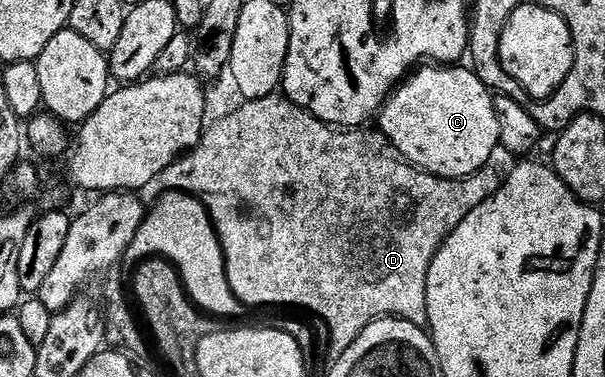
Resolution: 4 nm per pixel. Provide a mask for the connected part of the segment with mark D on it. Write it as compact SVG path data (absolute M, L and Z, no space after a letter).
M273 96L270 98L253 98L251 100L244 100L239 103L241 106L237 110L229 112L225 118L220 118L216 123L209 125L204 133L200 136L200 142L197 146L193 146L187 154L179 157L176 161L166 167L160 173L158 179L159 185L164 185L165 191L179 190L182 194L189 194L192 198L197 198L201 204L206 208L206 212L212 221L212 227L216 230L216 234L220 238L220 246L224 250L224 267L228 273L228 283L233 292L236 293L237 298L245 307L248 306L301 306L304 310L313 310L322 321L328 322L328 334L332 337L332 355L333 359L340 358L342 352L346 352L346 348L350 348L350 344L354 344L354 340L358 340L358 336L371 323L376 322L380 318L405 318L410 324L415 326L427 327L428 325L428 309L426 308L426 280L428 279L428 269L434 260L436 253L440 251L441 244L444 243L450 236L450 232L454 232L454 228L458 228L458 224L462 224L462 220L466 220L466 216L470 216L470 212L474 212L474 208L478 208L478 204L482 204L486 200L490 200L490 196L494 196L494 192L500 190L502 181L502 174L495 170L495 165L489 164L483 166L478 172L474 172L465 178L439 178L437 174L425 174L422 170L417 170L410 162L405 162L403 158L397 156L390 149L383 134L377 132L375 129L360 129L360 128L337 128L328 125L327 122L319 122L318 119L312 115L309 110L302 106L295 106L290 99L283 96Z

